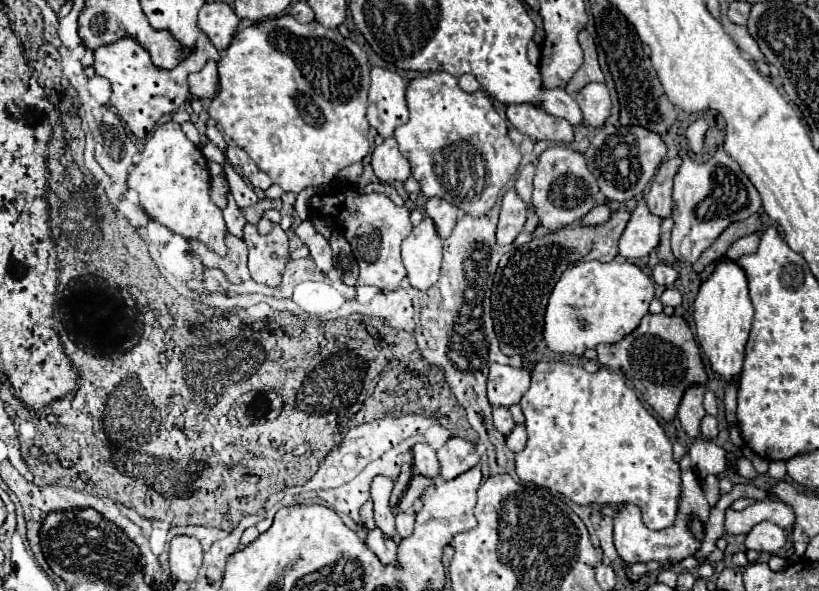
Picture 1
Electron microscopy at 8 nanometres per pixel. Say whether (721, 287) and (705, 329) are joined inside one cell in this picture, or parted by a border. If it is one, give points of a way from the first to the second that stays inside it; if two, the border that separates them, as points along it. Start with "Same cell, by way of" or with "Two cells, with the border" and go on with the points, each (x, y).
Same cell, by way of (714, 309)

